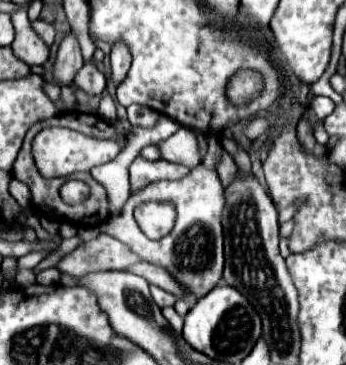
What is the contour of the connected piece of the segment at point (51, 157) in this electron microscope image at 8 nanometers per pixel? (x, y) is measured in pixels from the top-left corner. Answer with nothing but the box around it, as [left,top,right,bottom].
[31,128,119,178]

